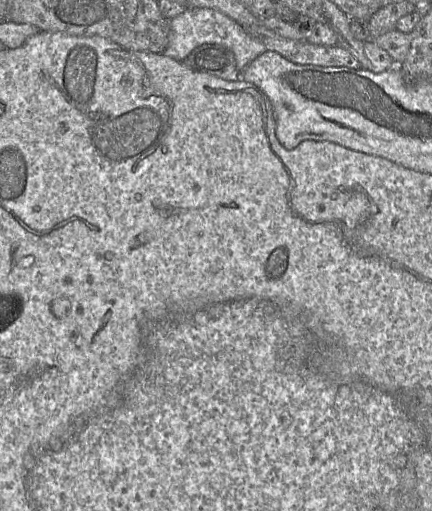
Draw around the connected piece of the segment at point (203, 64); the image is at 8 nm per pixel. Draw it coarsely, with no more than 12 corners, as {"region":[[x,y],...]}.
{"region":[[218,44],[195,48],[182,62],[227,81],[241,73],[233,52]]}

